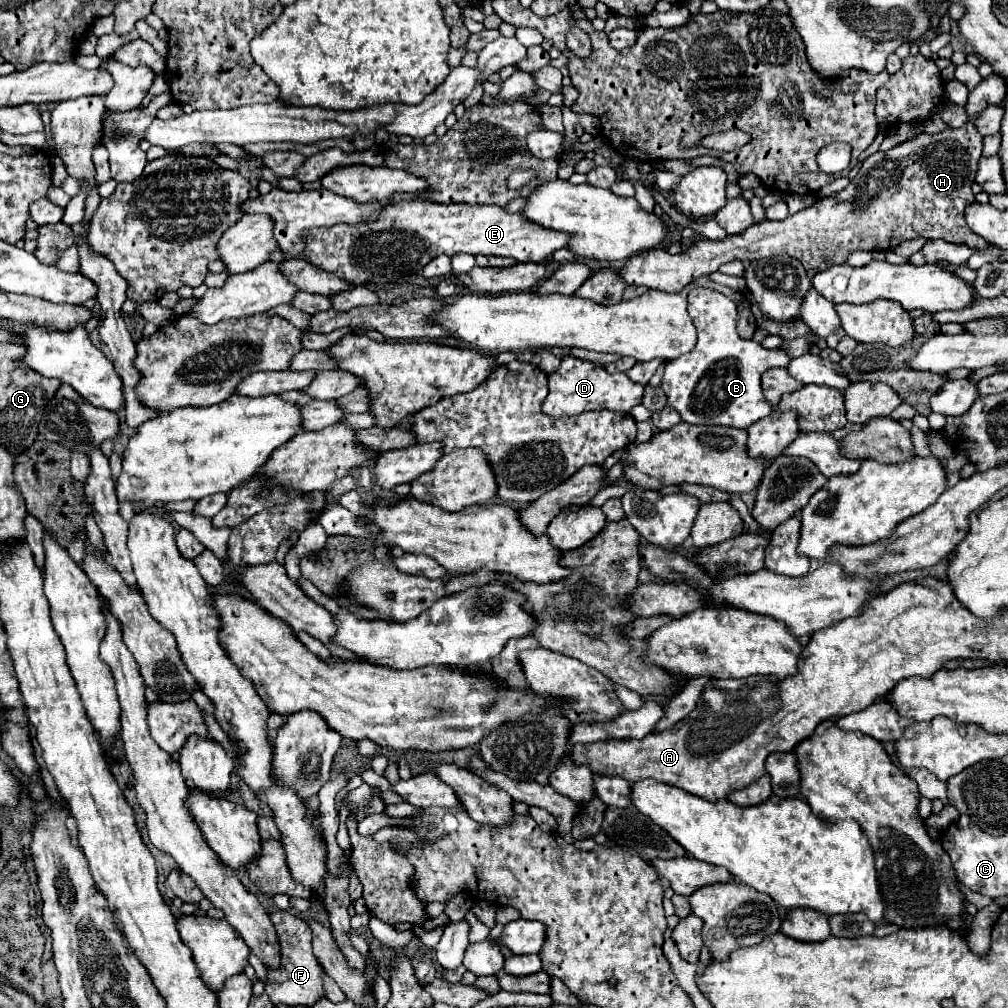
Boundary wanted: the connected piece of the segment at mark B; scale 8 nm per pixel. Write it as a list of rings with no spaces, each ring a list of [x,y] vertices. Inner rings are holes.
[[[695,287],[689,293],[689,315],[697,327],[699,341],[691,353],[677,357],[677,361],[665,363],[661,387],[667,395],[667,403],[679,411],[685,423],[691,425],[731,425],[737,429],[747,429],[755,421],[773,413],[761,391],[761,375],[771,367],[789,365],[791,355],[785,349],[765,349],[761,343],[741,339],[737,333],[737,305],[723,293],[715,293],[715,289]]]

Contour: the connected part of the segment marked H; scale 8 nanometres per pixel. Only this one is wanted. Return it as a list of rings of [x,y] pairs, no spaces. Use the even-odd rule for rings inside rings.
[[[989,75],[969,93],[965,103],[967,123],[963,127],[947,127],[933,135],[921,133],[889,151],[873,153],[863,161],[847,189],[817,199],[811,207],[789,215],[783,221],[763,221],[751,225],[741,235],[729,235],[723,241],[703,239],[681,255],[671,255],[663,249],[637,253],[617,271],[617,277],[627,285],[635,283],[645,285],[647,289],[675,293],[733,259],[745,263],[785,253],[799,259],[807,271],[821,271],[845,263],[845,257],[853,251],[887,251],[905,239],[917,237],[983,247],[987,241],[975,235],[965,223],[965,209],[975,203],[971,185],[983,149],[983,137],[975,127],[975,119],[985,107],[1001,105],[1003,99],[1005,83],[997,75]]]

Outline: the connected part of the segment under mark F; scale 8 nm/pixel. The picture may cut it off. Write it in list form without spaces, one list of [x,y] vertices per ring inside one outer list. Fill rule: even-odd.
[[[275,911],[271,915],[271,921],[279,935],[281,965],[279,965],[279,969],[269,971],[267,983],[265,983],[265,993],[275,1007],[277,1005],[287,1005],[287,1007],[307,1005],[307,1007],[311,1007],[321,997],[325,997],[325,989],[323,989],[323,973],[325,971],[323,971],[321,963],[317,961],[317,957],[313,955],[313,945],[311,945],[313,933],[301,917],[289,913],[289,911]]]

